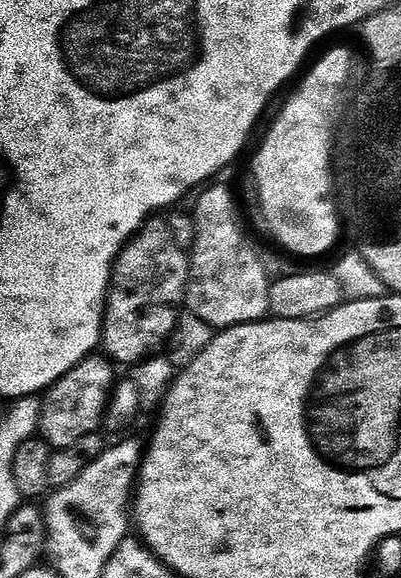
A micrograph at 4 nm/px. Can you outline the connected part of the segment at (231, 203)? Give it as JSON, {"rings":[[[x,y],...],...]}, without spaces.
{"rings":[[[214,186],[201,192],[203,195],[194,207],[194,251],[192,247],[190,290],[186,292],[185,306],[189,314],[208,321],[215,329],[261,323],[270,315],[272,275],[266,272],[257,249],[250,244],[238,220],[238,203],[233,193],[226,187]]]}

